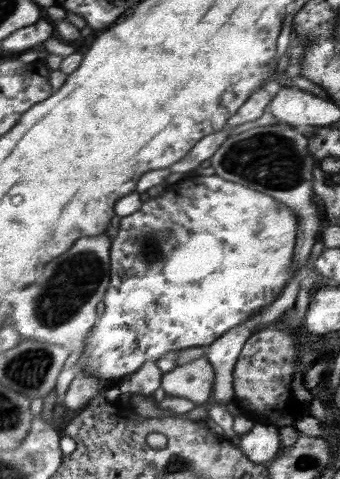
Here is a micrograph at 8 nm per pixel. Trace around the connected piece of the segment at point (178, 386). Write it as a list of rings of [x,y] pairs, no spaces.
[[[203,354],[196,360],[191,360],[164,373],[160,388],[167,396],[187,398],[196,405],[202,405],[212,394],[214,369]]]

